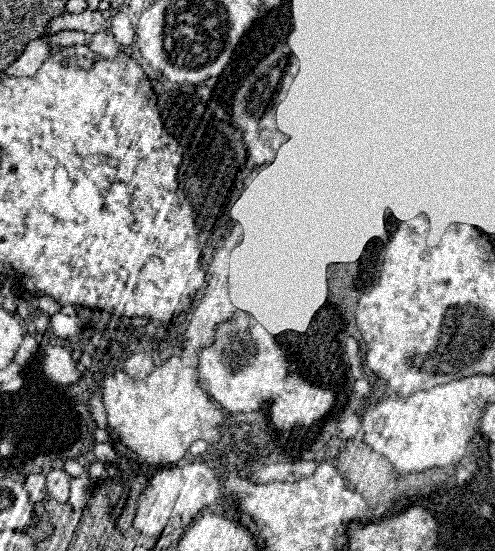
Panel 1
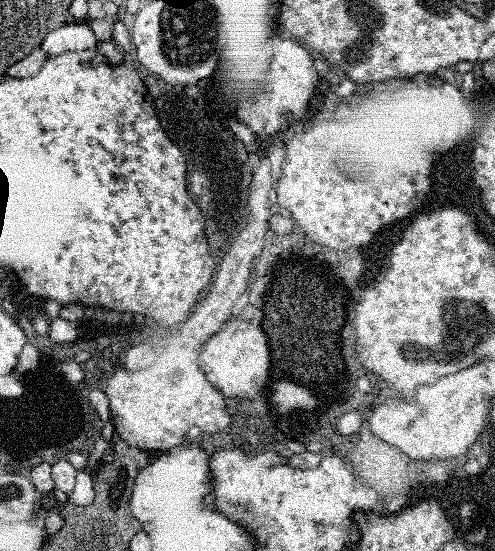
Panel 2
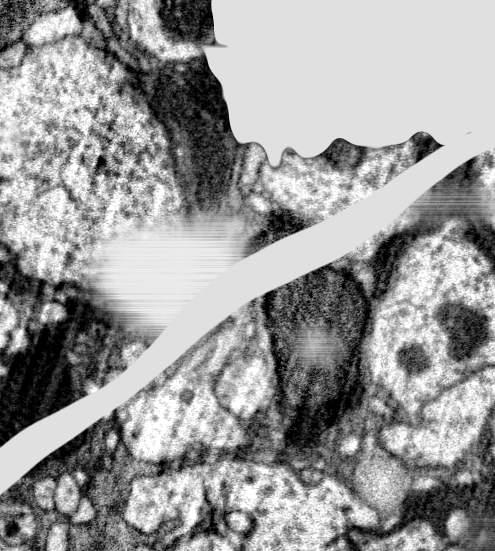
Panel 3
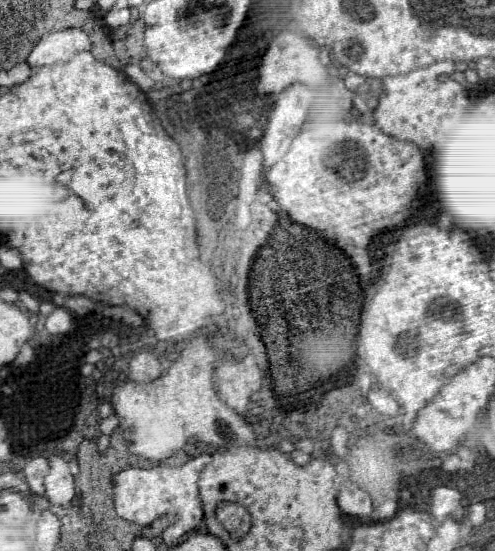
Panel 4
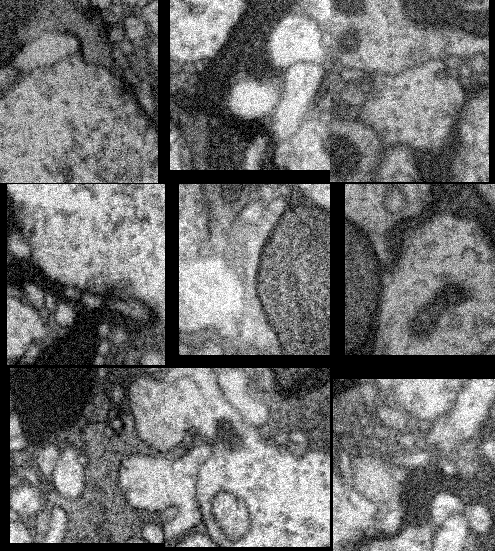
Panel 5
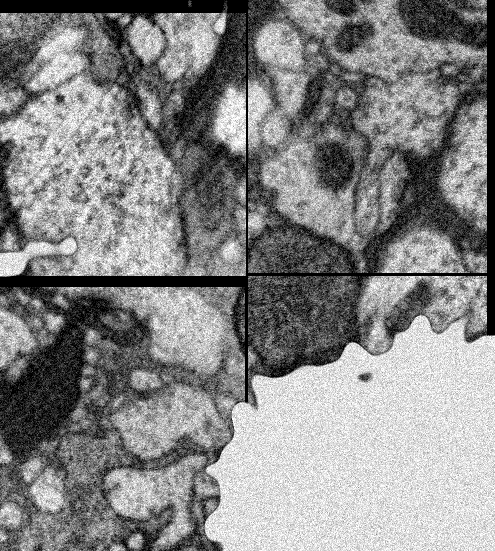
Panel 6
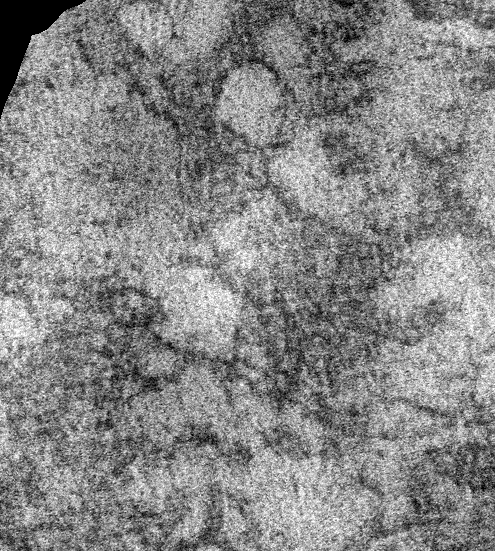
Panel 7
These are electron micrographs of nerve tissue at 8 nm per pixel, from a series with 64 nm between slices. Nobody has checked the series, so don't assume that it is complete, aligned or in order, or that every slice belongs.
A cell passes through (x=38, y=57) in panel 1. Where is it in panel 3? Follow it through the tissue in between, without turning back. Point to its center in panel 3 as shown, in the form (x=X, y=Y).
(x=13, y=56)

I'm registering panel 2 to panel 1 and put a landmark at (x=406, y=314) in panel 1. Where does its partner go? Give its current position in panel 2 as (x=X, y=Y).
(x=406, y=311)

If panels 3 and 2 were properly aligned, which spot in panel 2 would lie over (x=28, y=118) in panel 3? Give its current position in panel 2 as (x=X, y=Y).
(x=40, y=127)

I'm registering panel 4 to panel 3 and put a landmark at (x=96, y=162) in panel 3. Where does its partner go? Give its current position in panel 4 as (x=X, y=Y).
(x=105, y=176)

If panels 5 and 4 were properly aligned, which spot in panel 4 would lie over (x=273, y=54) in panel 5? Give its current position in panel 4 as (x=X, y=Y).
(x=268, y=68)

